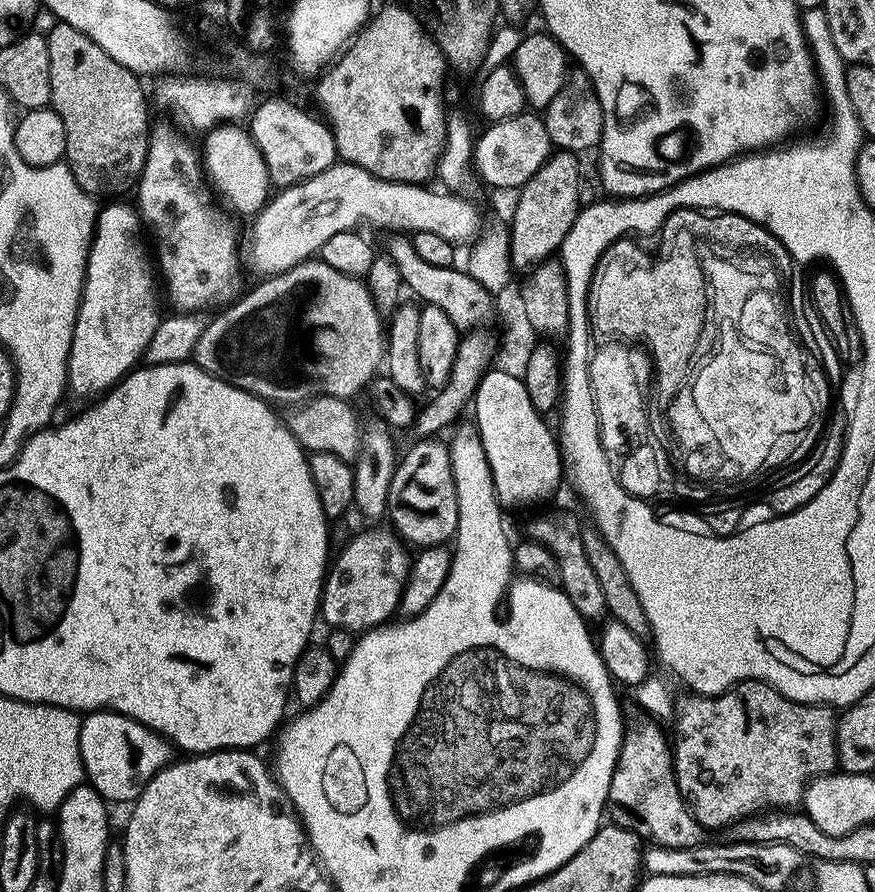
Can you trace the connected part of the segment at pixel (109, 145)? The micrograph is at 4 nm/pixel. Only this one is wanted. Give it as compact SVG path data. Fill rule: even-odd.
M53 23L52 29L47 29L48 45L50 46L50 90L52 91L52 103L50 107L57 112L58 117L62 118L62 123L66 130L66 146L63 159L66 161L69 170L74 174L78 186L89 196L101 198L100 196L110 196L106 198L120 198L123 192L131 193L136 185L140 183L140 176L144 173L146 158L148 157L148 137L150 135L150 123L148 124L148 100L144 97L144 88L141 77L136 76L124 66L110 58L101 46L92 42L86 34L76 30L73 26L63 23Z

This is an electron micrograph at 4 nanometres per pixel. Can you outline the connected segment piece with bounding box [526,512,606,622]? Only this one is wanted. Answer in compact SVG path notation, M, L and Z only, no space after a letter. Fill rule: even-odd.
M540 512L529 522L526 536L535 544L544 544L554 554L560 567L562 590L566 598L570 598L574 610L578 610L578 614L584 617L585 621L599 621L605 615L606 609L598 577L590 567L586 550L582 550L582 523L580 524L579 518L572 512Z

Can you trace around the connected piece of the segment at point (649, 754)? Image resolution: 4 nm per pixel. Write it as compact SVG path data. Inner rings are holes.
M643 719L633 724L631 721L624 730L624 741L620 744L620 756L616 759L608 791L611 819L645 841L653 840L656 843L653 845L664 850L703 845L705 829L692 817L676 785L669 737L668 740L664 737L660 729L663 727L655 719Z

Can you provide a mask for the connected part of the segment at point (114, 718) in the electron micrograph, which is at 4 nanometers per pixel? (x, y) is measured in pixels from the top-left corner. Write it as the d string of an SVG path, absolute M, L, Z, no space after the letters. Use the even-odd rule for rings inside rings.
M101 710L83 717L79 732L80 757L89 785L101 797L114 802L134 802L144 783L173 763L178 750L171 741L151 729L116 712ZM132 729L132 736L129 736Z

